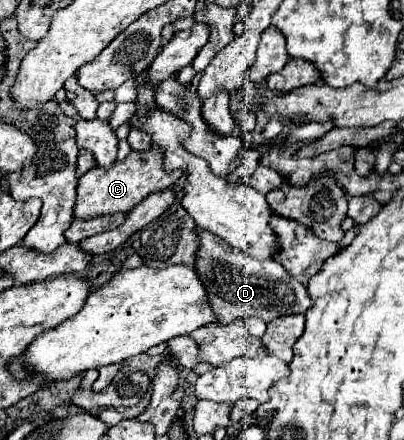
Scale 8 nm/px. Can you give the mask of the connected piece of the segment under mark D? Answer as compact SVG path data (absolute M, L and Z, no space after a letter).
M197 228L199 248L195 252L195 272L207 290L207 300L211 310L219 320L237 320L247 316L259 316L263 322L271 322L273 318L285 314L303 314L309 308L307 288L297 282L293 276L285 272L285 268L277 262L257 262L241 250L233 250L227 242L221 242L215 234Z

